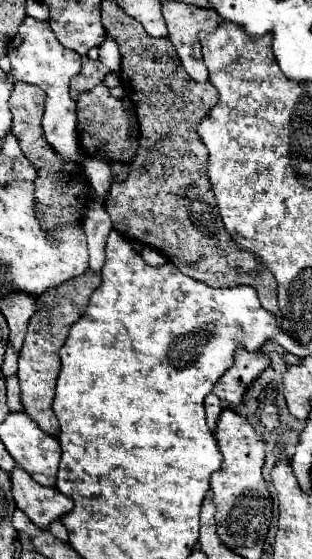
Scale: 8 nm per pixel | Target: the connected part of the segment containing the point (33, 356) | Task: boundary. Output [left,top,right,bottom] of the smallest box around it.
[18,270,102,434]

